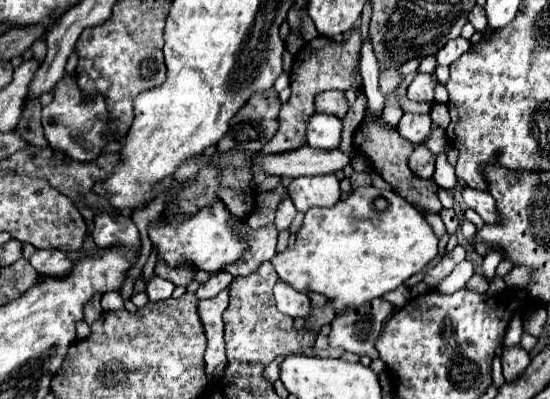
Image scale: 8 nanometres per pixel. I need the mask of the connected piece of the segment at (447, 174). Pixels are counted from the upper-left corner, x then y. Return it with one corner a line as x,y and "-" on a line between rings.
449,145
445,146
444,152
439,154
436,158
435,172
433,180
439,187
446,190
453,189
458,181
455,175
455,168
447,161
447,153
450,149

